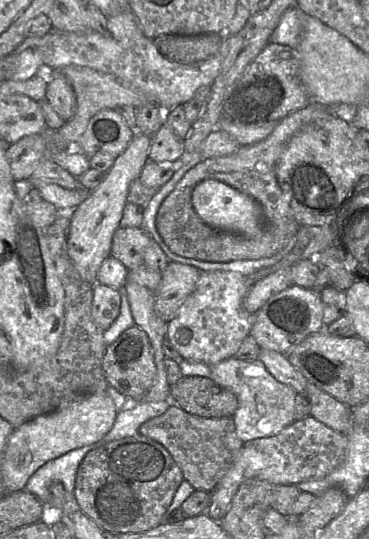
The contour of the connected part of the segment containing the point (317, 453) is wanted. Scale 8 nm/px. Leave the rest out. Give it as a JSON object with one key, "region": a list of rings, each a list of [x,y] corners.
{"region":[[[305,416],[276,435],[244,442],[232,465],[211,492],[211,504],[205,513],[221,521],[239,486],[248,479],[282,485],[298,485],[303,481],[322,479],[340,467],[348,453],[347,434],[335,431],[312,416]]]}

